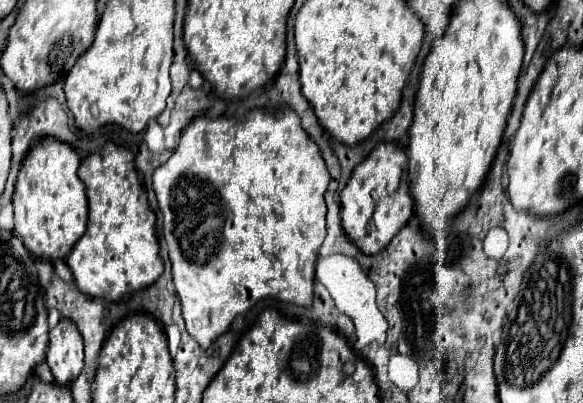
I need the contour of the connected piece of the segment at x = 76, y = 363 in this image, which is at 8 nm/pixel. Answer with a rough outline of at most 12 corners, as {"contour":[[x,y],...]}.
{"contour":[[62,319],[50,331],[46,363],[54,381],[70,387],[80,375],[84,345]]}

